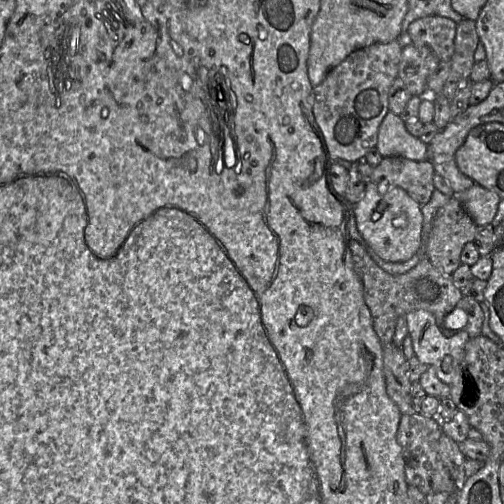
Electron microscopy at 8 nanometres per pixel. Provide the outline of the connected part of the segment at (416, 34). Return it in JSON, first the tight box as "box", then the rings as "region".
{"box":[407,16,457,62],"region":[[[426,16],[413,21],[407,29],[412,44],[430,48],[441,62],[450,62],[454,53],[457,24],[450,18]]]}

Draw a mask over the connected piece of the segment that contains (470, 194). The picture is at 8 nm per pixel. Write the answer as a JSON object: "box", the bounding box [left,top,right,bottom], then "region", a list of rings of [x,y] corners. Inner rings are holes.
{"box":[454,184,500,226],"region":[[[474,184],[464,192],[454,193],[477,226],[490,225],[497,212],[500,197],[488,189]]]}

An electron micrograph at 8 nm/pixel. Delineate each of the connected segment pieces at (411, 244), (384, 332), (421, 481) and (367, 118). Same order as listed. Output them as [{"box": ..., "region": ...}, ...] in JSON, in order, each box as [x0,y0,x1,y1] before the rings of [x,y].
[{"box":[350,184,423,262],"region":[[[366,184],[362,198],[350,209],[366,244],[386,262],[405,262],[421,246],[423,215],[420,205],[406,191],[391,185]]]},{"box":[349,238,463,347],"region":[[[350,238],[349,247],[355,271],[362,283],[364,301],[382,347],[393,344],[398,319],[416,310],[430,312],[443,333],[453,333],[445,329],[444,319],[456,307],[463,295],[453,284],[451,276],[439,272],[426,257],[406,273],[392,275],[381,269],[368,255],[365,247],[357,241]]]},{"box":[396,412,457,496],"region":[[[419,412],[401,415],[396,438],[403,452],[405,479],[408,485],[417,487],[424,496],[440,492],[452,495],[457,490],[438,454],[442,434],[441,422],[434,418],[426,418]]]},{"box":[313,40,402,161],"region":[[[397,40],[355,50],[313,88],[313,115],[332,159],[365,161],[365,156],[376,149],[379,126],[389,112],[388,95],[398,77],[402,50]]]}]

